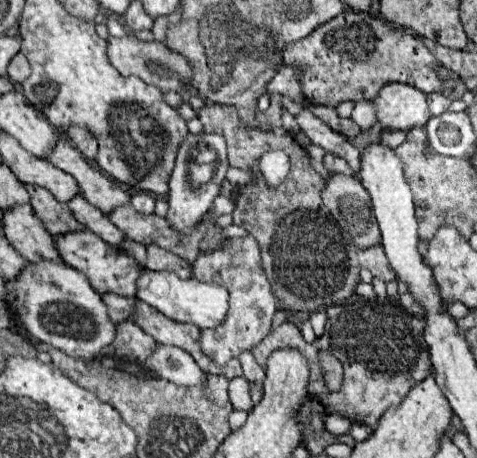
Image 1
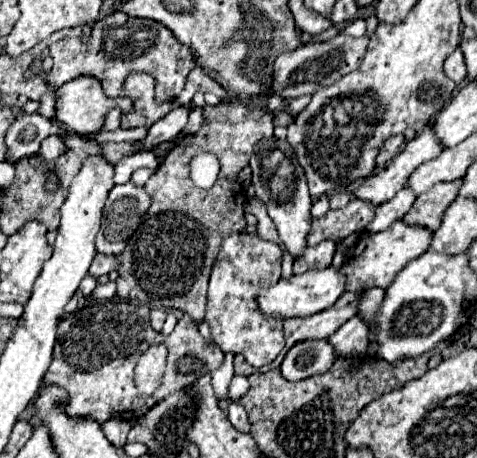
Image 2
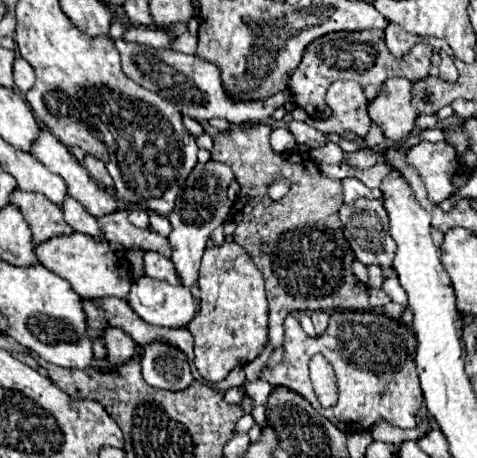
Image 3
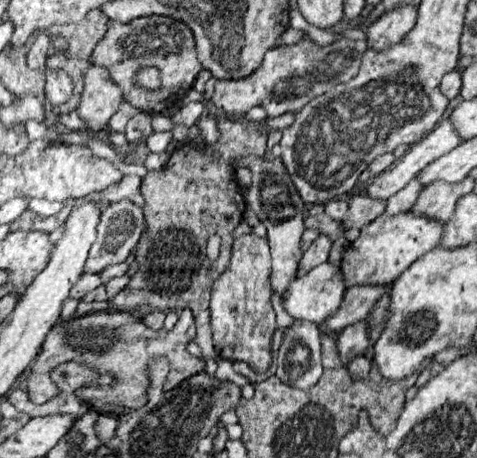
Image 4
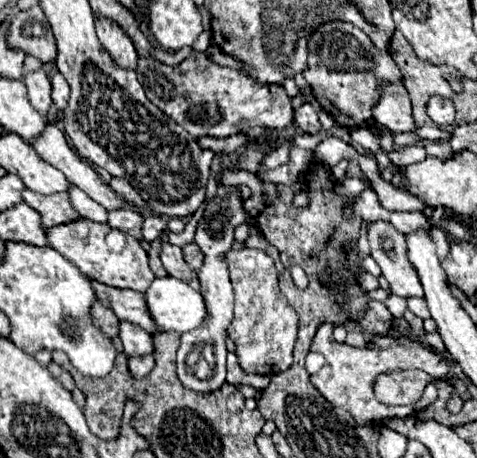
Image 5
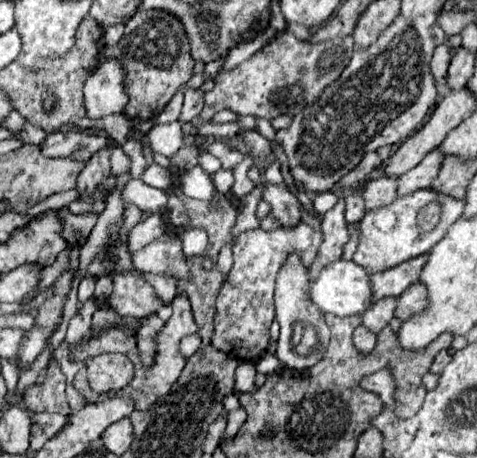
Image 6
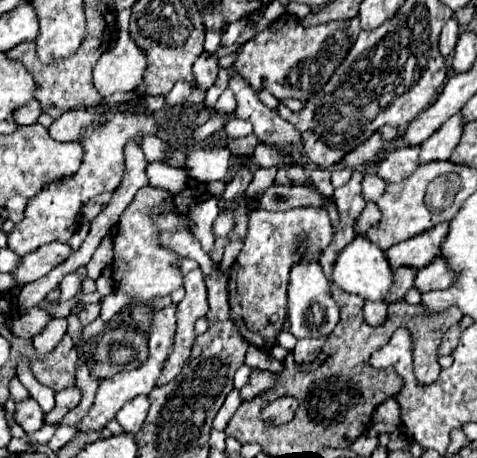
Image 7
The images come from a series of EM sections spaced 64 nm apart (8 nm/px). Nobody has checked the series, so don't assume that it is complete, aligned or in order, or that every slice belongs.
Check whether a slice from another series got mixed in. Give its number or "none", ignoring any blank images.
none

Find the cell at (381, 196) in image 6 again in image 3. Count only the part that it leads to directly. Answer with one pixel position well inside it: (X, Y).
(116, 228)

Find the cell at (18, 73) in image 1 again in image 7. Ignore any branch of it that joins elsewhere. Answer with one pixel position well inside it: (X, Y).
(450, 33)

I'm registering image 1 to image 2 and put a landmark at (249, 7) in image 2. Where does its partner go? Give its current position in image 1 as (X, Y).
(227, 7)

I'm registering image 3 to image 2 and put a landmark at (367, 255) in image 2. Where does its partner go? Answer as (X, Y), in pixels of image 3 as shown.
(112, 273)

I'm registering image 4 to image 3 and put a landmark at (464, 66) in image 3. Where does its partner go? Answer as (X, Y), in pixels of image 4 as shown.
(17, 52)

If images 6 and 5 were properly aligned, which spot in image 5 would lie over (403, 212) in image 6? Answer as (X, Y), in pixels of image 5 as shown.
(97, 233)

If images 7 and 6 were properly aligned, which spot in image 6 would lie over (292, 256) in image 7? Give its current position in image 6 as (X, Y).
(281, 277)

